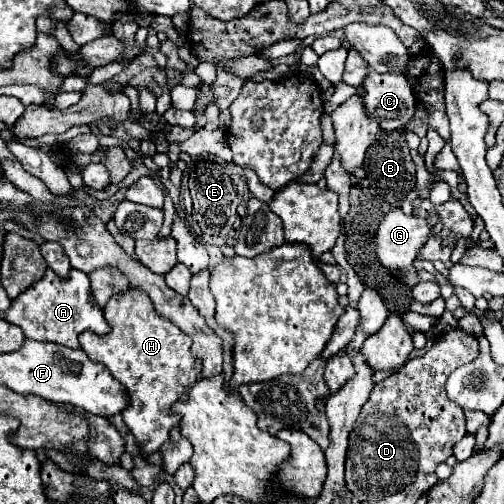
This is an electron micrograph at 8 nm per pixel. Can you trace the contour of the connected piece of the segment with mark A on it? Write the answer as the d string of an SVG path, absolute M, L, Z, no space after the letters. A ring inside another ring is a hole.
M48 269L46 275L38 283L28 287L22 295L18 295L12 301L10 309L4 313L4 319L18 325L24 331L26 339L52 341L72 349L80 347L78 335L82 331L94 331L94 333L108 331L104 313L92 299L90 277L78 269L70 269L70 275L66 279L58 277L52 269Z

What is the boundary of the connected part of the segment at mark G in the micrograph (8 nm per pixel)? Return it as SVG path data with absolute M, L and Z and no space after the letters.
M392 205L392 209L378 225L372 241L378 261L388 269L410 267L416 259L418 247L422 247L428 233L430 225L426 223L426 219L406 215L400 207Z

